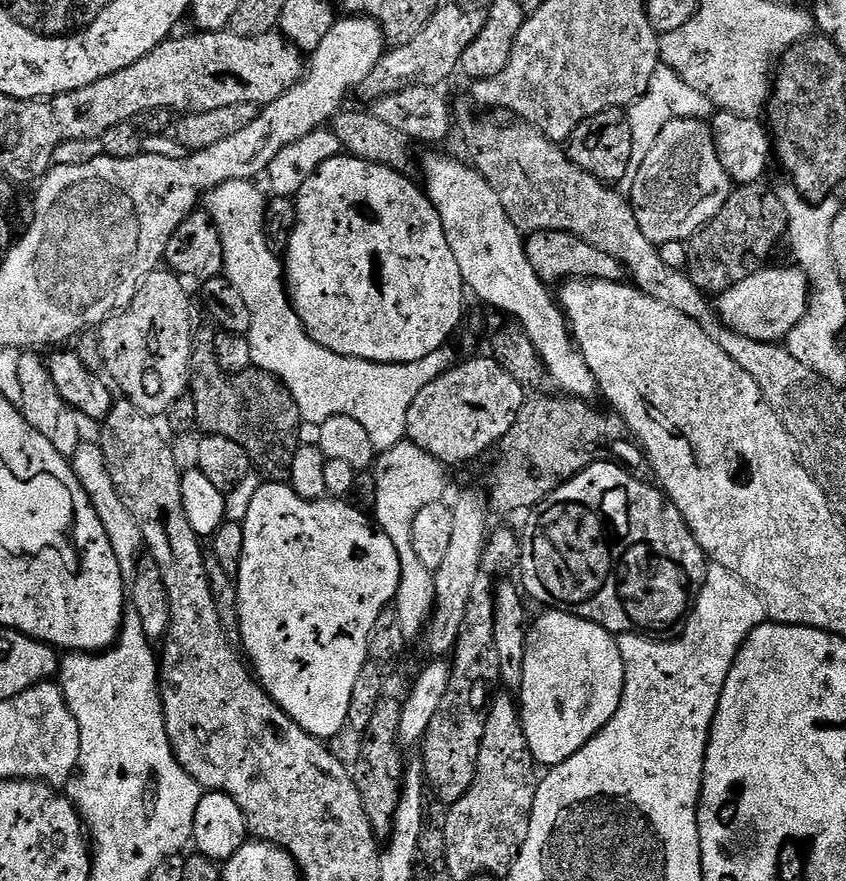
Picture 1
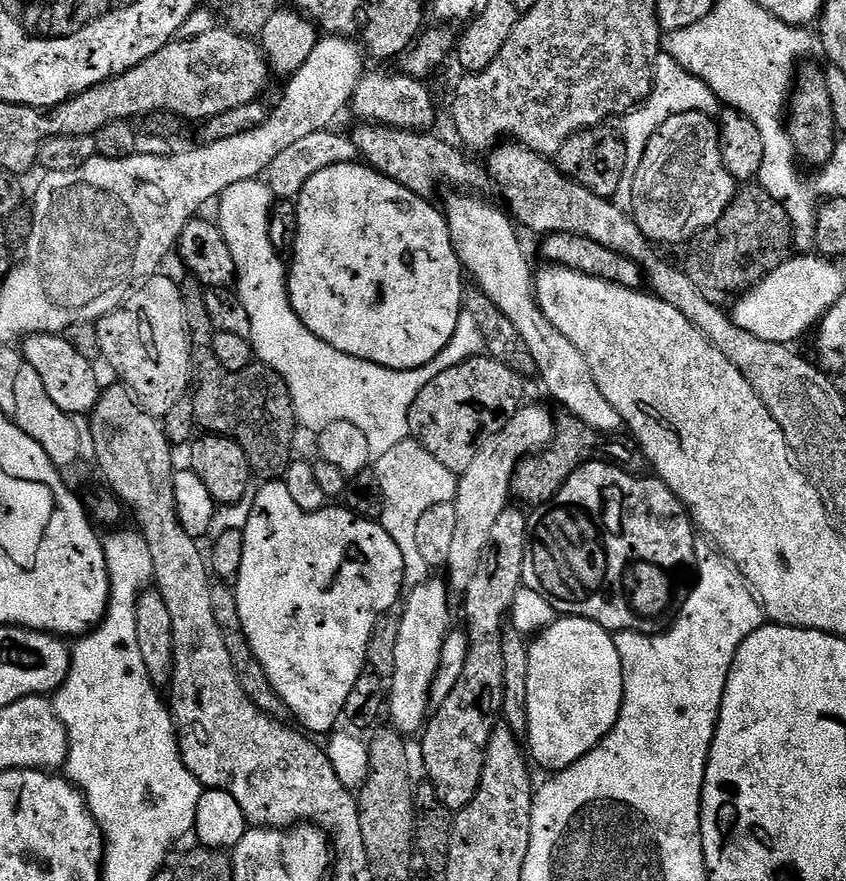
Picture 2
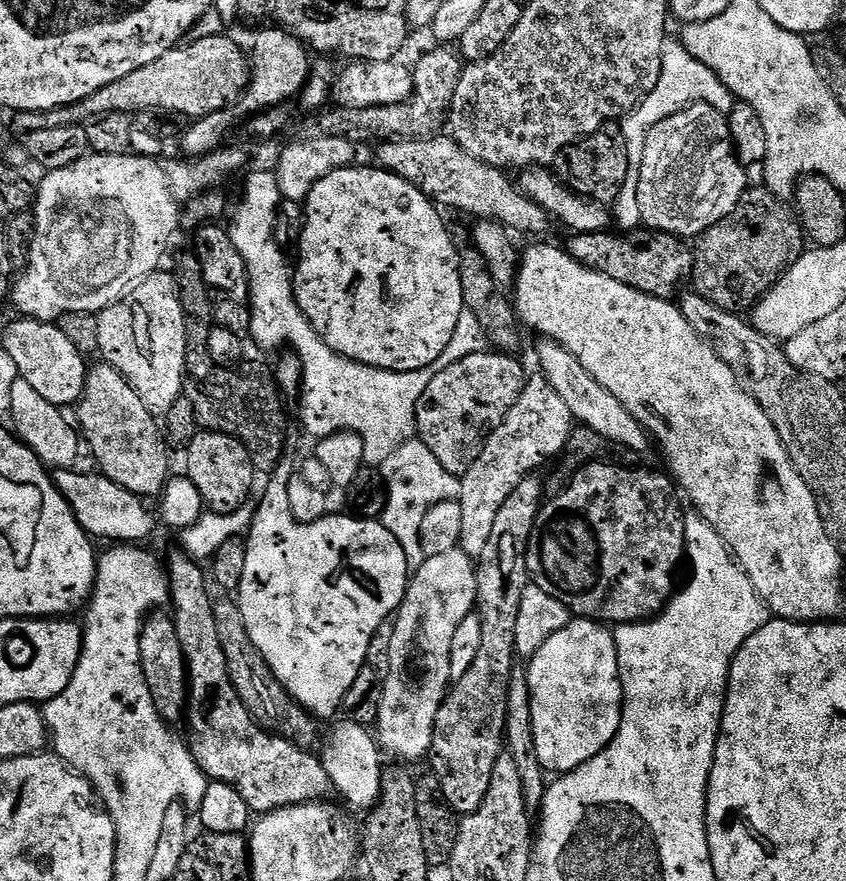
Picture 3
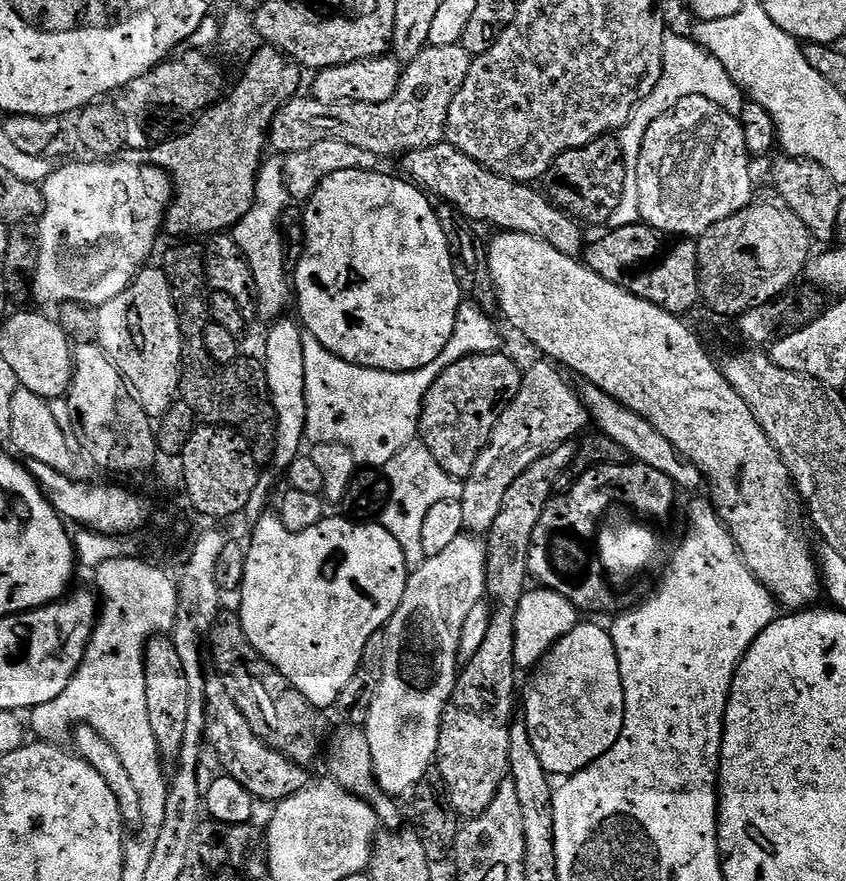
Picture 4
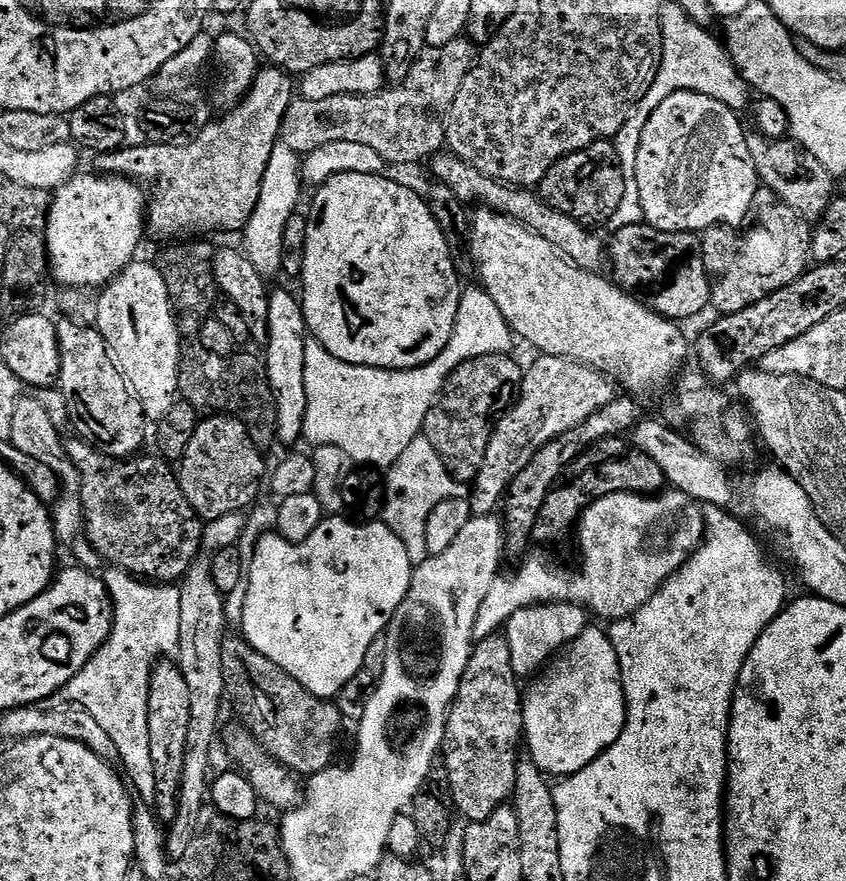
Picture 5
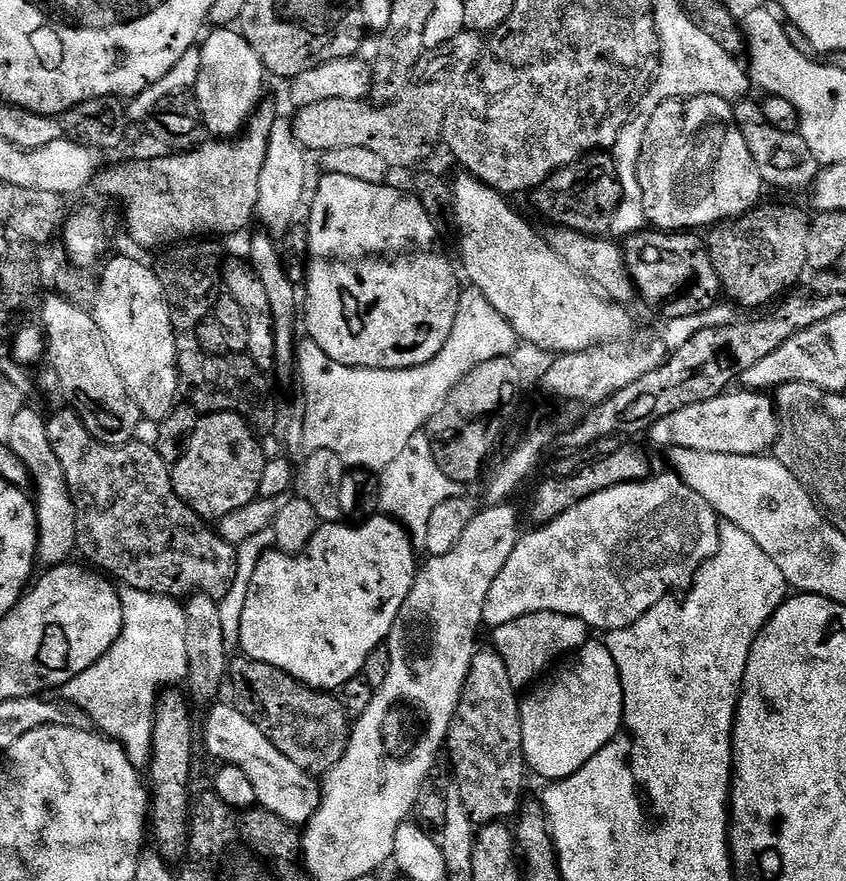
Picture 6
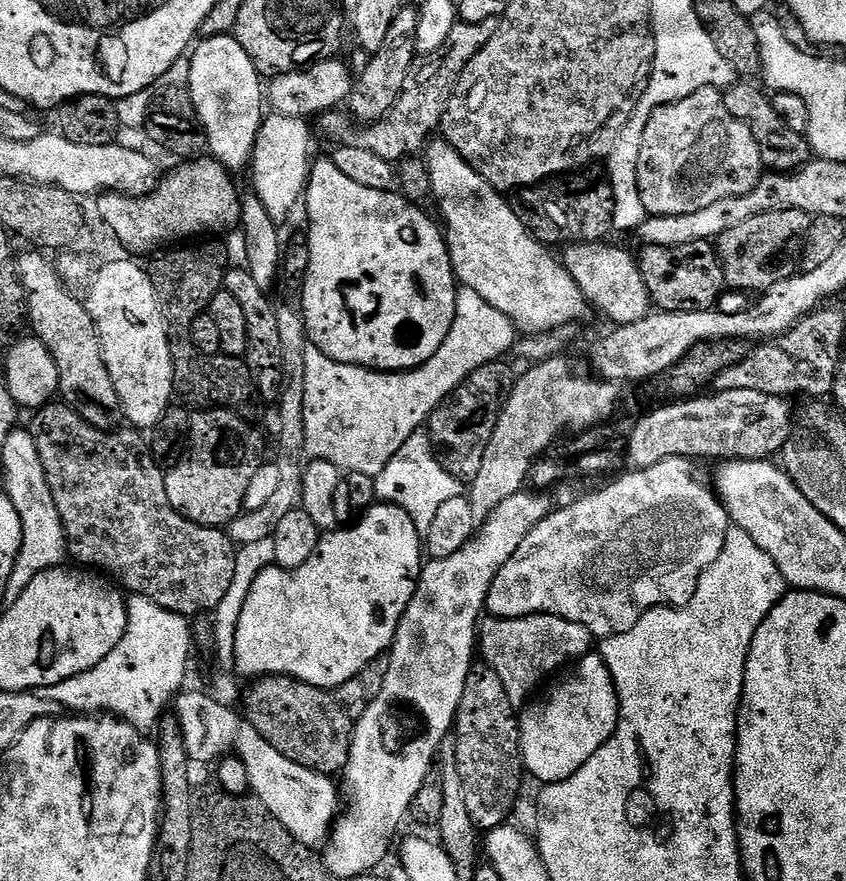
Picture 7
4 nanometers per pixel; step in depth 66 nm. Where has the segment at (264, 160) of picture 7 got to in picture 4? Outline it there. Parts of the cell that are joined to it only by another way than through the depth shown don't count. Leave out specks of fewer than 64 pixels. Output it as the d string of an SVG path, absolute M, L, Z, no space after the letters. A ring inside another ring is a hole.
M272 154L260 165L256 179L256 201L250 206L250 214L242 218L234 229L240 252L254 270L254 286L258 297L258 312L262 317L276 318L290 304L290 268L284 265L284 240L280 237L280 215L290 204L290 197L284 181L284 162L279 155Z

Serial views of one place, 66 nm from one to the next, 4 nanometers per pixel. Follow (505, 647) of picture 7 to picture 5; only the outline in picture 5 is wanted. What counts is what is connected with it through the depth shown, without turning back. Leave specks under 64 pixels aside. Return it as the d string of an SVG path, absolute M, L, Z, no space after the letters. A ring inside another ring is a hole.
M535 604L532 608L518 610L508 619L502 635L510 646L510 662L518 678L532 678L555 657L564 651L578 634L590 626L590 616L576 604Z

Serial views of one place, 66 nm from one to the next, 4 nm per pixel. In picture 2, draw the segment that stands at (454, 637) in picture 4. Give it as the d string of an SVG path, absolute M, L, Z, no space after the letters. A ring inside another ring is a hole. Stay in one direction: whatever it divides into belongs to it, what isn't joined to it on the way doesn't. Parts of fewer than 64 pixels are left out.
M429 578L415 585L411 589L412 593L407 593L408 601L406 596L402 604L398 642L394 651L394 674L386 696L386 709L392 715L390 724L401 734L419 733L426 723L430 712L428 695L432 689L434 674L438 674L442 642L453 627L452 608L448 605L450 588L443 579L440 580Z

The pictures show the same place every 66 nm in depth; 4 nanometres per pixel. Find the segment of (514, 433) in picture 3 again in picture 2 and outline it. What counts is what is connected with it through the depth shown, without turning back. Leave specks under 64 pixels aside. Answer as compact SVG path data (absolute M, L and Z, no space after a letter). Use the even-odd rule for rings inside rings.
M525 403L494 435L481 444L478 454L474 454L474 462L470 462L470 467L465 472L459 473L454 497L454 538L446 565L446 580L453 593L462 594L466 591L478 571L478 562L482 562L482 550L486 550L486 542L490 538L494 522L498 514L509 507L516 467L525 456L544 451L555 434L553 413L548 413L540 404Z

